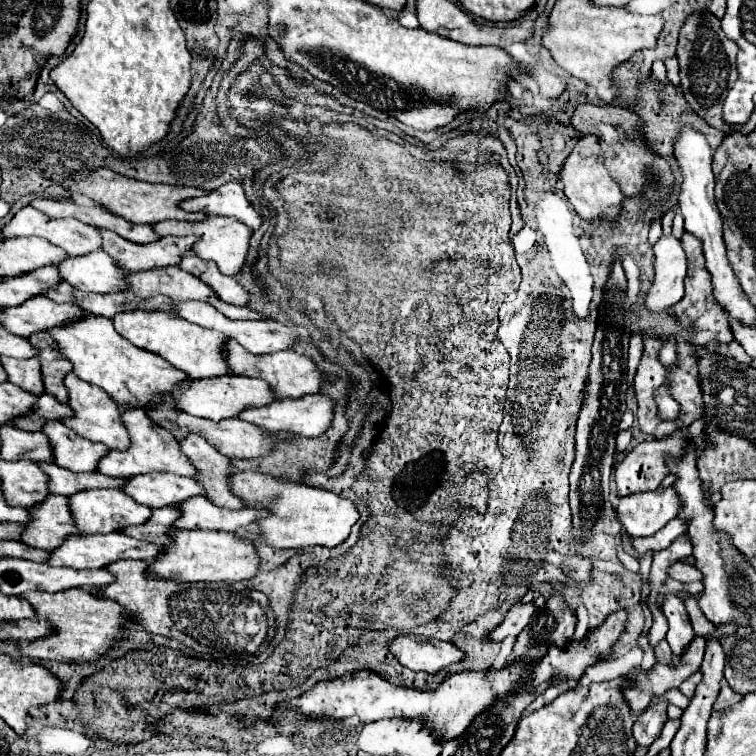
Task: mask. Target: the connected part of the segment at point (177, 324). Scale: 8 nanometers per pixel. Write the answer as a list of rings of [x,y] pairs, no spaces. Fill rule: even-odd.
[[[121,311],[113,317],[115,329],[129,339],[135,347],[153,351],[161,355],[165,361],[169,361],[175,369],[181,369],[193,379],[205,379],[205,377],[219,377],[219,375],[229,375],[229,367],[223,359],[223,353],[219,351],[221,343],[225,343],[225,335],[199,327],[195,323],[185,321],[183,317],[165,313],[165,311]]]

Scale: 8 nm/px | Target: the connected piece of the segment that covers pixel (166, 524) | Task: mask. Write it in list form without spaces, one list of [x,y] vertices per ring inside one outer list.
[[[159,507],[153,509],[153,515],[149,521],[141,523],[141,525],[133,525],[133,527],[125,527],[121,529],[121,533],[133,537],[133,539],[141,539],[141,541],[149,541],[149,543],[169,543],[167,533],[173,525],[173,521],[177,519],[179,511],[175,507]]]

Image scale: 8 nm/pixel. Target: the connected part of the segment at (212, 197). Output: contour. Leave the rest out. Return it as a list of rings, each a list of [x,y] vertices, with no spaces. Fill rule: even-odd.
[[[237,181],[225,183],[219,189],[203,195],[181,201],[181,207],[185,211],[193,213],[205,213],[205,215],[225,215],[235,217],[237,221],[245,223],[251,229],[259,229],[261,217],[255,213],[255,209],[247,203],[243,187]]]

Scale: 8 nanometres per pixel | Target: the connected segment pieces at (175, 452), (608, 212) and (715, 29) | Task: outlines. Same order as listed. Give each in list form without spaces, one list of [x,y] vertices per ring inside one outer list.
[[[143,409],[123,411],[121,419],[123,419],[123,425],[125,425],[125,429],[129,433],[131,445],[125,451],[113,449],[105,457],[101,457],[101,461],[97,465],[97,469],[101,473],[111,475],[111,477],[123,477],[123,479],[127,479],[129,475],[139,475],[139,473],[149,473],[149,471],[171,471],[171,473],[185,475],[185,477],[195,475],[195,469],[189,463],[189,459],[183,455],[183,451],[179,449],[177,439],[169,431],[153,425],[153,421],[147,419]]]
[[[583,135],[577,139],[573,151],[561,165],[561,171],[557,173],[559,181],[563,183],[563,193],[567,195],[573,209],[587,221],[595,217],[609,217],[613,219],[621,211],[623,193],[609,175],[609,171],[603,165],[603,155],[599,147],[599,139],[595,135]]]
[[[707,7],[691,13],[685,19],[679,31],[677,59],[681,69],[681,89],[693,111],[699,113],[711,127],[717,127],[719,131],[727,133],[731,125],[723,119],[723,103],[725,103],[725,95],[739,79],[737,63],[735,63],[737,43],[725,37],[725,31],[721,29],[721,19],[715,17]]]

